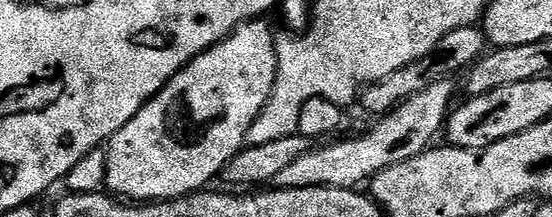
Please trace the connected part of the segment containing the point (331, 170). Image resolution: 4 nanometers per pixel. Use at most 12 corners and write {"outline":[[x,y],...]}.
{"outline":[[442,79],[356,139],[316,146],[274,186],[358,188],[428,150],[453,107]]}

